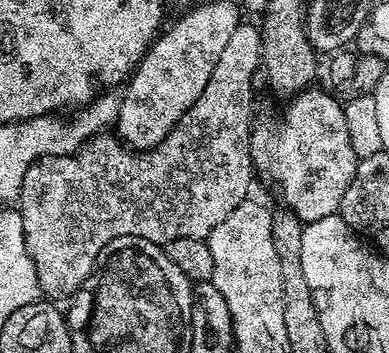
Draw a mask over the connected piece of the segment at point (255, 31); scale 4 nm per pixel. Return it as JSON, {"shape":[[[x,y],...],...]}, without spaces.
{"shape":[[[241,23],[229,44],[221,51],[201,99],[181,115],[177,127],[165,140],[152,149],[136,151],[123,144],[118,136],[96,135],[86,142],[74,156],[40,157],[25,172],[24,183],[17,200],[21,215],[25,247],[35,264],[39,292],[44,298],[70,299],[83,286],[95,269],[95,260],[101,250],[121,235],[133,235],[166,246],[173,239],[206,238],[242,201],[248,200],[253,178],[251,163],[251,88],[255,73],[260,72],[259,52],[263,44],[259,38],[260,26]]]}

